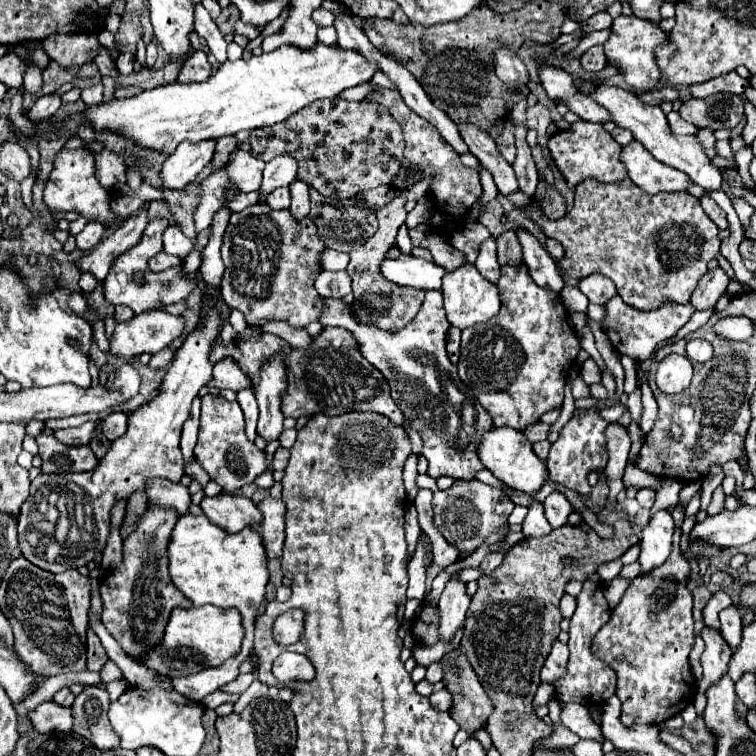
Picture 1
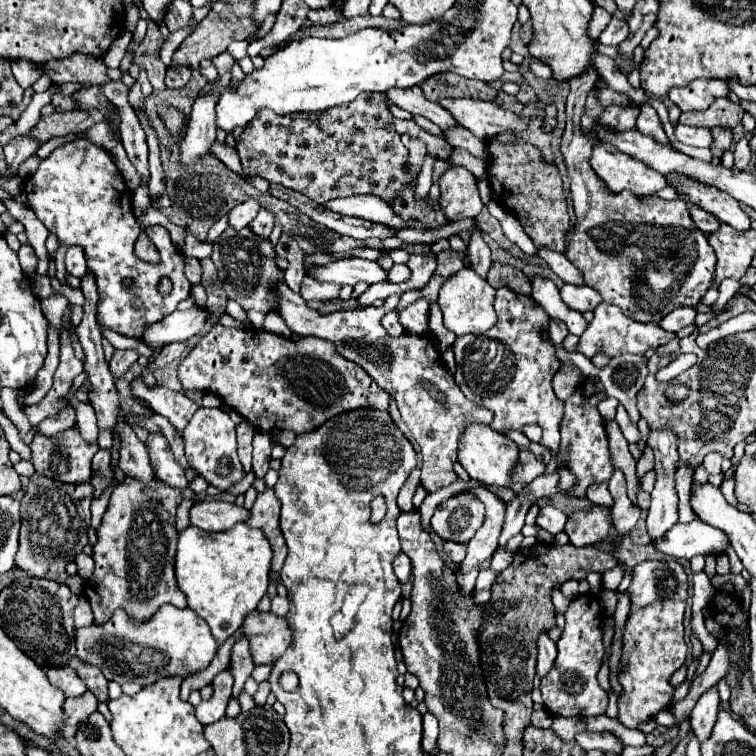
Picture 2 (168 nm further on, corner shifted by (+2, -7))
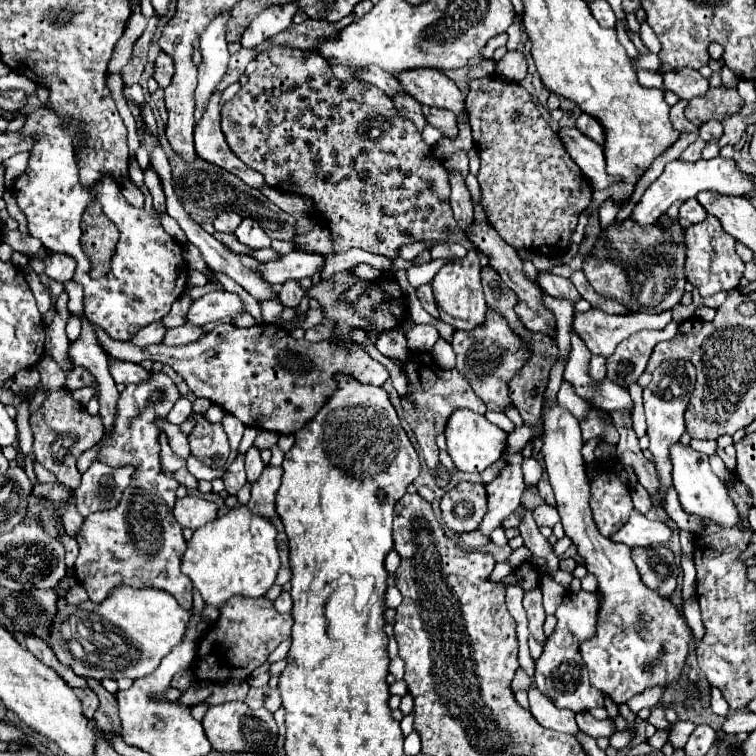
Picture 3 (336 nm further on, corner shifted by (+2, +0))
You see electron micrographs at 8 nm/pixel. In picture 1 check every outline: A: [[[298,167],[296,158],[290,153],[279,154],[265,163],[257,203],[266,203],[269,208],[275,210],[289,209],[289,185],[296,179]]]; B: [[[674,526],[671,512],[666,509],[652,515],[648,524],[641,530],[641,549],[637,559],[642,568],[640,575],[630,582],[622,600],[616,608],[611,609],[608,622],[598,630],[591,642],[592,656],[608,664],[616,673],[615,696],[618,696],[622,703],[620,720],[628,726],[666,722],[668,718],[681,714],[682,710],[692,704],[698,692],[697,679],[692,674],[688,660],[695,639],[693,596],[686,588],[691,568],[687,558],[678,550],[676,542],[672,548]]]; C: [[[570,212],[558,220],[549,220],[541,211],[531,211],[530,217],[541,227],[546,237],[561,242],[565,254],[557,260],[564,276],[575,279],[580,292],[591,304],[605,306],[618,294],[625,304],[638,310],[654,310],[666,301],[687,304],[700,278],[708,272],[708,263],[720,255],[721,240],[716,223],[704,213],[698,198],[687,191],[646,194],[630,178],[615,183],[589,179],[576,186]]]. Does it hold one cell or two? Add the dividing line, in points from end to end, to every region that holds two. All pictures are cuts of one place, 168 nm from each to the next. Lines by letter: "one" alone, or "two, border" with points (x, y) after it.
A: two, border (288, 187), (280, 186), (271, 191), (265, 197), (265, 202)
B: two, border (672, 548), (666, 561), (639, 576)
C: two, border (577, 282), (590, 273), (601, 273), (615, 285), (617, 293)

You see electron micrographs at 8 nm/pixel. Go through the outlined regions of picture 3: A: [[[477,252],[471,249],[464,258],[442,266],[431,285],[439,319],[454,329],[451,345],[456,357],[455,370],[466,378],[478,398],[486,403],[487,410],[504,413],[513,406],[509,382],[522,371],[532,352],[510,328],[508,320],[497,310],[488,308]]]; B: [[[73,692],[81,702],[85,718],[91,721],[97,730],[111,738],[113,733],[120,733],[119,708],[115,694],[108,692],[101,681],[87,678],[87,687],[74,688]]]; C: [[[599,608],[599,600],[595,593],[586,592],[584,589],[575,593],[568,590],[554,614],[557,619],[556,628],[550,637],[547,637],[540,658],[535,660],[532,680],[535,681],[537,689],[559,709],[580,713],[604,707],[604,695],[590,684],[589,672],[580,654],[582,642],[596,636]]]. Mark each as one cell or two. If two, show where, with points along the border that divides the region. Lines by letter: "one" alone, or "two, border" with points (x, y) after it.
A: two, border (489, 309), (485, 314), (485, 319), (476, 327), (469, 330), (456, 329), (454, 331)
B: two, border (87, 687), (96, 694), (98, 700), (93, 714), (93, 723)
C: one

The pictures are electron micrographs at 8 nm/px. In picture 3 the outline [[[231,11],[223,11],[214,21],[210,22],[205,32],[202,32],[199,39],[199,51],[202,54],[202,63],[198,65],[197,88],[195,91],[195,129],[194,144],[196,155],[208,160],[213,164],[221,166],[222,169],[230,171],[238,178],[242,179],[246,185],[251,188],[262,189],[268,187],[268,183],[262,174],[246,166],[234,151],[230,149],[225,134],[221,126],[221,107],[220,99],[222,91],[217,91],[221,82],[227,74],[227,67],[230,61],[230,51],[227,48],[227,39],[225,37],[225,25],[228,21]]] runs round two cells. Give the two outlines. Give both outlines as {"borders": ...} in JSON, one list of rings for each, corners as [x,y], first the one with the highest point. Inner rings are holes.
{"borders":[[[[223,11],[210,22],[199,39],[202,63],[198,65],[195,91],[195,123],[200,123],[217,88],[227,74],[230,51],[227,48],[225,25],[231,11]]],[[[215,91],[200,123],[195,123],[194,144],[196,155],[221,166],[242,179],[251,188],[262,189],[268,183],[262,174],[246,166],[230,149],[221,126],[220,99],[222,91]]]]}

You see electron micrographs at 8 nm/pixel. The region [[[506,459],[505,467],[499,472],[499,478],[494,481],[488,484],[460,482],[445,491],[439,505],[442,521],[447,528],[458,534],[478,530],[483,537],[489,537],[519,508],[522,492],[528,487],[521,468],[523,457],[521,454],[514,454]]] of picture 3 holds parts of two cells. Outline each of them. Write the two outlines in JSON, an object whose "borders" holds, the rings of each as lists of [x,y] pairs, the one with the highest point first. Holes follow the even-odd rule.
{"borders":[[[[514,454],[506,459],[507,463],[499,472],[499,478],[485,484],[487,512],[478,528],[483,537],[491,536],[519,508],[522,492],[528,487],[521,468],[522,455]]],[[[460,482],[445,491],[439,505],[442,521],[450,530],[458,534],[478,530],[487,512],[485,484]]]]}

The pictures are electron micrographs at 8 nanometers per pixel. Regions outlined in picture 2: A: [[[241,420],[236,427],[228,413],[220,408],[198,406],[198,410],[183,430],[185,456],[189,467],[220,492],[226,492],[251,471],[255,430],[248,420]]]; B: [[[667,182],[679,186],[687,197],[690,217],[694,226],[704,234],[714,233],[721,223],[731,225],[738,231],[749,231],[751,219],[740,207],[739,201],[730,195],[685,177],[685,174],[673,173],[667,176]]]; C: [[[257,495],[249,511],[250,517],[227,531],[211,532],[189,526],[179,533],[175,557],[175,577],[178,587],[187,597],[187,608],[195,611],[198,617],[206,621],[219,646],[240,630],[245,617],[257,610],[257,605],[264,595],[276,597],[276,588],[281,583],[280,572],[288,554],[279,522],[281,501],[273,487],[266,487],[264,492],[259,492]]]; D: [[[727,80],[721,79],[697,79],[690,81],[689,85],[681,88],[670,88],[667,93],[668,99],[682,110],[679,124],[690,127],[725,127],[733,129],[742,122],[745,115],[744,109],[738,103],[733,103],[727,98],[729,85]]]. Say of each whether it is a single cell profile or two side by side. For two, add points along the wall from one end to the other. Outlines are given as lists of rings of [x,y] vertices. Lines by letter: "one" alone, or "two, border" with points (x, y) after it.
A: two, border (237, 427), (235, 429), (236, 454), (241, 464), (241, 469), (245, 474)
B: two, border (688, 204), (692, 203), (703, 208), (721, 222)
C: two, border (245, 522), (253, 528), (261, 530), (272, 551), (267, 593)
D: two, border (726, 97), (718, 97), (704, 109), (683, 112)

